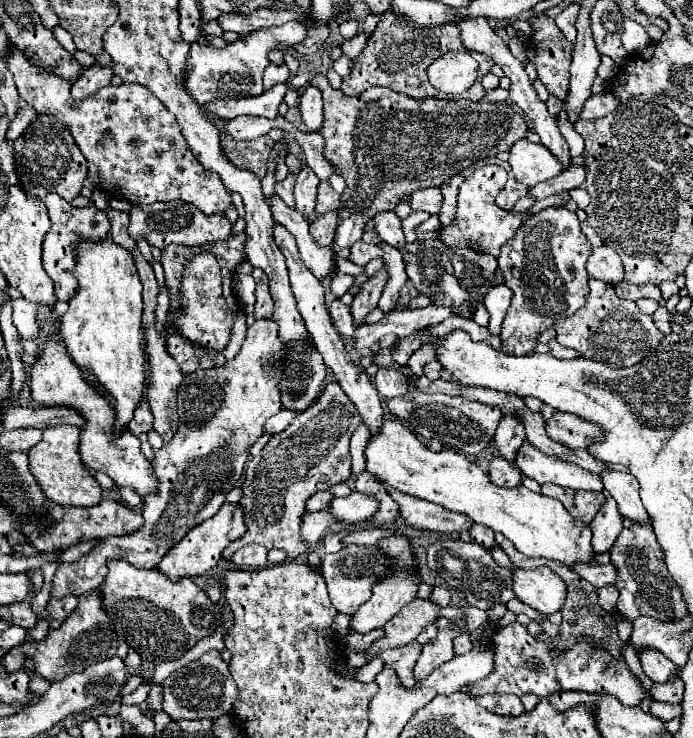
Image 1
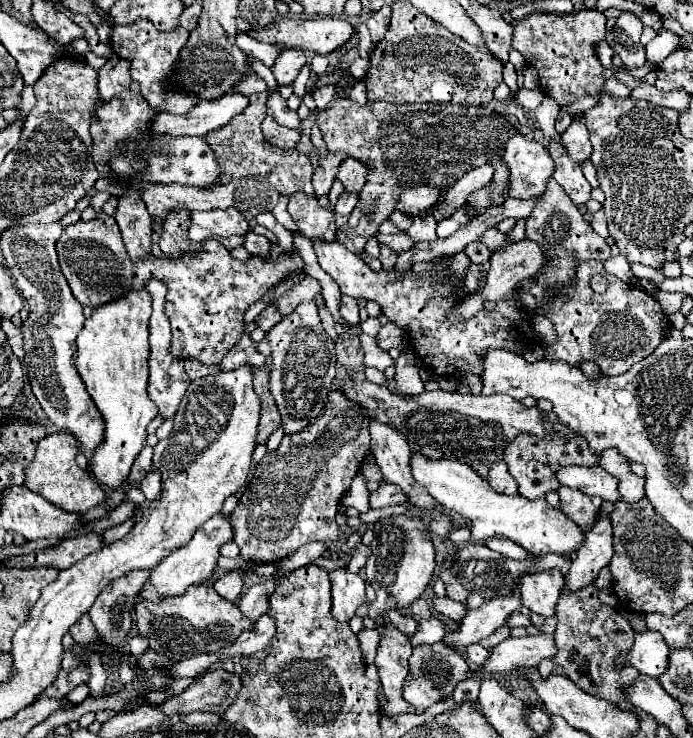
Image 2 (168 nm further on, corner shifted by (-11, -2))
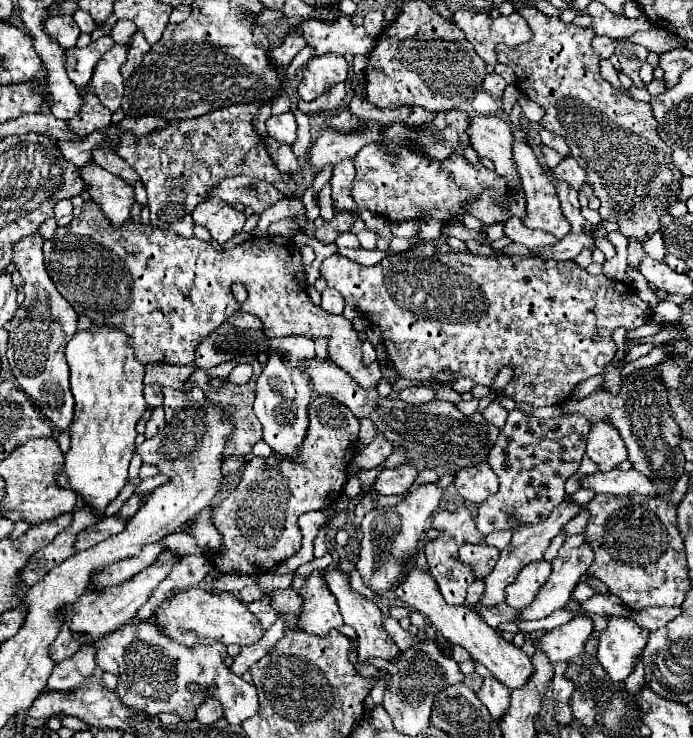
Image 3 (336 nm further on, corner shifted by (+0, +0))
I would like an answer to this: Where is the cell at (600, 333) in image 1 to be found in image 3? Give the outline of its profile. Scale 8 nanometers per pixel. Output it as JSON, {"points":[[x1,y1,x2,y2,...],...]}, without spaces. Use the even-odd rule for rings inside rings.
{"points":[[426,244,426,246,416,246,412,250,400,252,400,254,388,254,382,262,374,264,374,266,360,266,350,262,348,258,336,253,325,259,320,266,320,274,322,278,326,278,327,286,338,290,346,304,356,306,362,314,366,314,366,318,376,324,382,332,382,340,388,352,388,358,392,362,392,366,396,368,396,372,402,378,410,378,416,380,420,384,424,382,452,382,456,378,470,378,474,384,482,384,482,386,490,386,496,378,496,374,500,372,500,368,510,366,514,370,512,380,500,390,502,396,512,398,516,404,532,404,534,408,540,406,556,406,568,400,570,392,574,390,574,386,590,376,598,376,604,372,604,368,612,362,614,354,616,354,616,344,612,340,612,330,618,326,624,326,626,330,634,330,642,324,646,324,650,320,650,304,640,300,640,296,632,290,632,286,626,286,624,282,616,282,606,278,604,274,592,276,588,274,582,266,578,266,576,262,568,260,568,262,556,262,556,260,542,260,542,258,524,258,524,256,482,256,482,254,472,254,472,252,456,252,452,250,448,244]]}

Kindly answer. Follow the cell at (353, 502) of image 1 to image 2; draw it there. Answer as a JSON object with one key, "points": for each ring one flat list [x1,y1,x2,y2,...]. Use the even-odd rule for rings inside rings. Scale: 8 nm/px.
{"points":[[381,484,375,492,371,492,371,496,369,496,369,506,371,508,385,508,385,506,395,506,395,504,401,504,401,502,405,502,405,494,399,490,399,488,395,488,395,486,391,486,391,484]]}

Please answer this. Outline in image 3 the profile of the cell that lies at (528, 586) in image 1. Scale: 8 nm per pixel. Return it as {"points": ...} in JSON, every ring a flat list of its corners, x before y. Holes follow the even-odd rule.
{"points":[[538,560,534,564,528,564,526,568,522,568,518,572,516,580,506,588,506,604,516,610,528,606,534,600,536,592,548,580,550,572,552,572,552,566,546,560]]}

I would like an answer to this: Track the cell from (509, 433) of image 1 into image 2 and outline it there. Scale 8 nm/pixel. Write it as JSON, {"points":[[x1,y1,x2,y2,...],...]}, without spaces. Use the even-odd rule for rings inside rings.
{"points":[[519,434,505,450,505,462,509,466,511,476,519,484,519,494,527,498,541,498,549,490,557,490,559,482,555,482,555,470,565,464,579,466,595,466,597,456,591,454,587,442,583,438,575,438,573,442,539,442,539,438,531,434]]}

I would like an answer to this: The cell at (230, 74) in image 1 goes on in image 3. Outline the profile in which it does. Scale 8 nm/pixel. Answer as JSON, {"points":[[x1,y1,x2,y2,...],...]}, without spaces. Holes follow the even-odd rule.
{"points":[[284,112,280,116,270,116,268,122,268,134,282,144,294,144,296,142,296,120,292,112]]}

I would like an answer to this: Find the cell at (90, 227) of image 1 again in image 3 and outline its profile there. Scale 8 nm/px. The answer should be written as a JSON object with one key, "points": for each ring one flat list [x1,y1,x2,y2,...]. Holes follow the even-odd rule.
{"points":[[84,206,82,214,74,218,68,226,58,228,56,234,44,242,44,264,52,278,56,290,72,304,78,314,88,316,96,326,118,328,126,332,136,350,136,360,140,364,192,364,196,344,214,332,228,316,232,316,240,304,234,300,230,286,234,282,244,284,248,298,244,302,244,312,250,312,262,320,264,334,276,336,326,336,332,344,328,354,336,366,346,370,364,390,372,390,382,380,378,364,364,366,358,334,352,322,344,316,328,314,320,306,314,306,306,294,306,276,302,266,300,248,284,236,252,236,250,240,230,248,214,250,208,242,198,238,182,238,172,230,160,230,152,224,136,224,128,220,126,224,114,228,104,216,100,206]]}

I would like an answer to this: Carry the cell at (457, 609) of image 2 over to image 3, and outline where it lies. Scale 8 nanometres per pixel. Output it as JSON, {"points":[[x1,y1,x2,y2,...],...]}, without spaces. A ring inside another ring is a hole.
{"points":[[412,568,406,578,400,582,400,586,394,590,396,598,400,598,408,608,418,610,422,616,430,620,430,624,438,630,440,636,450,640,452,644,464,646,466,652,472,656,472,660,480,662,490,670,490,674,500,680,506,688,522,688,528,682,528,674,532,674,532,662,524,654,524,650,516,648,512,642,506,642,500,638,500,634,490,628,470,606,450,606,442,598,436,580,430,576,430,572,424,572,420,568]]}

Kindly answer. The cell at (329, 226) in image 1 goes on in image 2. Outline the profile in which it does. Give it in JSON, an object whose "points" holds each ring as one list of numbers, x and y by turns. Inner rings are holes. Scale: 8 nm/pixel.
{"points":[[343,192,343,194,339,196,339,200,337,200,337,204,335,204,335,210,333,210,337,230,347,224,349,214,351,214,351,210,353,210,355,204,357,204,357,198,359,198,357,194,349,194,349,192]]}

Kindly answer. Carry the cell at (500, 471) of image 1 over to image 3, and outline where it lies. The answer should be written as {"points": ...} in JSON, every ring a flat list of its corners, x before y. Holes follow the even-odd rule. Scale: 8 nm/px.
{"points":[[480,462,476,466,458,472,454,486,464,500,482,504,488,496,498,492,498,476,490,472,488,462]]}

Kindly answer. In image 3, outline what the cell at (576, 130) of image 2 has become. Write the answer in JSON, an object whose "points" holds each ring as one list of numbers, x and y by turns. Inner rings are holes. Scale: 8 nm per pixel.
{"points":[[566,156,562,160,562,164,558,164,552,170,552,176,556,176,558,180,568,182,576,192,580,192,582,186,586,184,586,172,576,164,576,160,572,160,572,156]]}

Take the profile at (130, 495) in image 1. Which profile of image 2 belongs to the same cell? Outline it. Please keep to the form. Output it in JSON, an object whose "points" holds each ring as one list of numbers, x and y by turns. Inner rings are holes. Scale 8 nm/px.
{"points":[[149,472,149,474,141,480,139,490,145,494,145,500,147,500,147,502,153,502,153,500,159,496,159,490,161,490,161,476,159,476,157,472]]}

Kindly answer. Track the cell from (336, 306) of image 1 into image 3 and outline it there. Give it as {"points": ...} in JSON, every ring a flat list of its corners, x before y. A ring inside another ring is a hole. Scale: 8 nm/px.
{"points":[[326,288,324,292,322,292,322,304,320,304,326,312,330,312,330,314,342,314,342,310,344,310,344,298,336,292,336,290,332,290,332,288]]}

